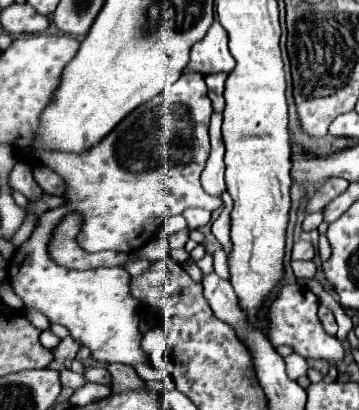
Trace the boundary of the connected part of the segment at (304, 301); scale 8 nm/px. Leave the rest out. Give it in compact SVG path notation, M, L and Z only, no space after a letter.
M283 285L275 293L275 301L271 301L267 311L267 337L269 341L279 345L289 345L295 353L299 353L305 359L341 359L343 347L335 337L329 337L317 317L319 299L311 291L307 291L301 285Z

